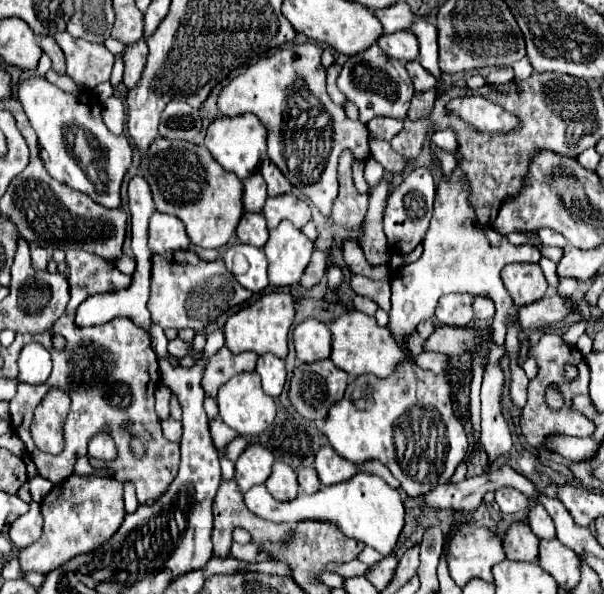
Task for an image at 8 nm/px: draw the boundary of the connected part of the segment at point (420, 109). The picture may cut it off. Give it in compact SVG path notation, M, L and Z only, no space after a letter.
M431 88L427 92L415 92L413 100L411 100L408 117L413 121L419 120L419 118L427 118L431 114L431 110L433 110L435 98L437 98L435 88Z

